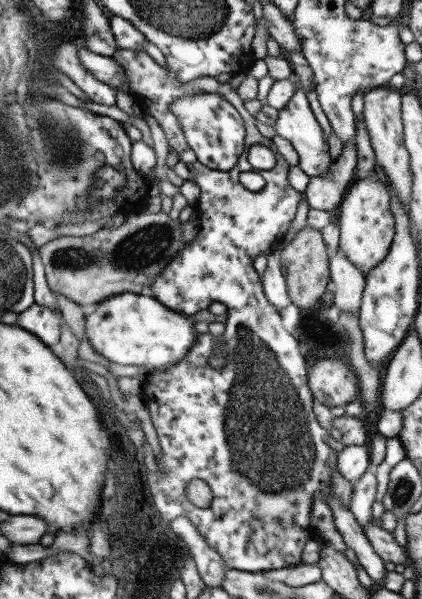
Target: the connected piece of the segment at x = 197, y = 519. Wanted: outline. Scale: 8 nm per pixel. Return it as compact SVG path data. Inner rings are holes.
M117 48L117 50L111 54L111 59L117 62L119 66L123 67L132 96L139 101L149 115L155 118L165 134L168 146L173 148L173 151L178 154L179 161L183 162L185 168L190 173L189 179L192 180L200 191L199 199L194 205L199 211L199 218L197 219L198 232L196 233L196 236L191 241L184 244L183 248L177 252L177 256L175 256L173 260L169 260L169 264L165 264L165 268L163 268L163 270L151 280L151 284L149 284L149 289L146 293L151 298L155 298L160 304L167 306L170 310L183 313L184 315L190 315L197 313L200 310L205 310L213 302L221 303L227 307L224 331L221 333L221 346L223 346L223 352L225 352L225 363L223 363L223 367L211 367L211 365L207 363L209 354L211 354L213 348L215 348L215 339L213 339L213 335L203 333L195 338L195 344L191 346L191 350L189 350L187 354L185 354L185 358L181 358L175 366L169 366L165 372L151 372L147 374L144 385L141 389L139 397L149 412L151 423L157 433L157 442L161 447L161 460L160 464L157 464L157 470L159 470L163 476L161 476L161 479L149 479L149 488L151 488L151 496L153 496L155 508L157 508L159 516L161 516L163 520L167 520L167 522L177 517L187 518L187 520L191 522L191 525L195 526L197 533L203 537L203 541L207 543L207 546L215 549L223 563L225 563L230 569L247 572L262 572L267 570L277 570L277 568L283 568L283 566L299 566L302 564L301 551L303 550L303 546L305 546L305 542L311 540L311 538L320 541L320 536L317 534L316 530L309 525L309 514L311 514L311 504L313 504L315 500L319 500L319 502L323 503L327 502L325 496L327 496L327 492L332 488L331 470L336 470L335 458L337 458L337 453L335 453L335 450L329 448L326 442L328 437L334 434L321 427L321 425L315 421L315 413L313 413L312 409L315 402L311 396L311 391L307 386L305 362L303 362L303 356L301 356L299 350L297 350L297 342L293 340L293 336L285 332L281 325L281 317L279 317L278 311L266 300L265 294L261 288L259 276L257 275L257 272L255 272L252 264L255 256L259 256L259 254L267 254L279 243L295 216L297 205L304 199L304 194L296 192L289 185L287 174L290 166L287 165L287 162L285 162L277 152L277 149L275 149L275 145L273 145L271 140L263 137L257 131L255 128L254 117L245 111L243 108L243 100L241 100L241 97L236 93L236 89L229 85L228 82L219 84L217 80L211 76L201 76L195 78L195 80L189 80L189 82L181 84L176 81L171 72L167 71L166 66L157 64L151 57L149 57L149 55L147 55L147 53L145 53L145 51L141 50L123 50L123 48ZM203 92L221 94L221 96L223 96L223 98L225 98L225 100L227 100L227 102L229 102L229 104L231 104L231 106L233 106L233 108L235 108L235 110L241 115L242 123L244 124L244 149L241 158L232 170L217 171L202 166L196 160L195 153L189 148L187 141L185 141L185 137L183 137L183 131L181 131L181 123L179 123L179 119L177 119L177 117L173 115L173 112L169 110L169 104L171 104L175 98L189 94L200 94ZM254 144L263 145L273 152L276 162L271 170L257 172L256 170L252 170L247 163L245 156L247 148ZM252 171L257 172L265 182L265 187L260 192L250 192L249 190L245 190L245 188L243 188L238 182L238 175L241 172ZM191 478L199 478L207 483L213 498L207 508L196 507L189 502L189 499L185 498L185 486L187 486L187 482L189 482Z

